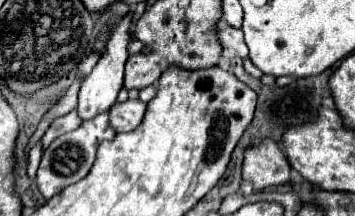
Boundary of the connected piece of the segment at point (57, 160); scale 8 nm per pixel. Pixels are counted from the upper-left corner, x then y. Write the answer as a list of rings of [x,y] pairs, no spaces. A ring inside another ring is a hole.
[[[109,111],[89,119],[89,121],[83,121],[81,127],[77,127],[75,131],[71,133],[65,133],[65,135],[59,135],[45,151],[43,151],[43,159],[41,159],[41,165],[37,169],[37,187],[41,191],[41,195],[45,199],[51,199],[53,195],[61,193],[65,187],[77,183],[79,179],[83,179],[93,161],[95,161],[95,153],[97,153],[97,147],[99,143],[109,137]]]

